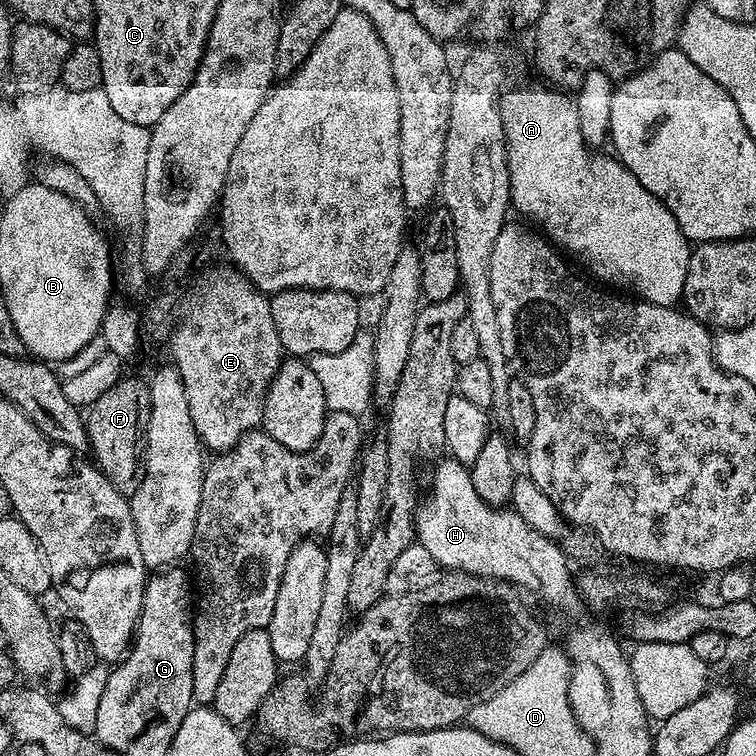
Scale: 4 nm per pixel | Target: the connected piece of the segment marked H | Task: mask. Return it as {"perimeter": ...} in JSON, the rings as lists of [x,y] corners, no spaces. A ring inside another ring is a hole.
{"perimeter":[[[451,458],[441,459],[440,462],[432,472],[432,485],[425,496],[423,493],[416,510],[416,540],[426,546],[436,565],[444,570],[484,576],[488,580],[504,580],[517,589],[525,588],[526,591],[533,592],[546,607],[557,608],[560,612],[572,612],[576,607],[581,607],[582,597],[578,584],[568,565],[570,556],[560,544],[534,530],[516,511],[491,508],[489,504],[482,502],[478,490],[474,490],[471,471],[465,465]]]}

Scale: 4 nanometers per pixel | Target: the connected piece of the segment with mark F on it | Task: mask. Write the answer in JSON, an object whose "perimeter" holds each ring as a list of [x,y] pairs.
{"perimeter":[[[120,379],[117,384],[110,386],[98,402],[90,405],[86,412],[86,427],[88,429],[88,442],[91,455],[96,455],[94,459],[95,467],[104,473],[105,478],[116,487],[122,495],[131,497],[138,490],[138,486],[144,477],[144,461],[142,459],[142,445],[146,440],[148,430],[148,419],[150,418],[150,390],[145,381]]]}

